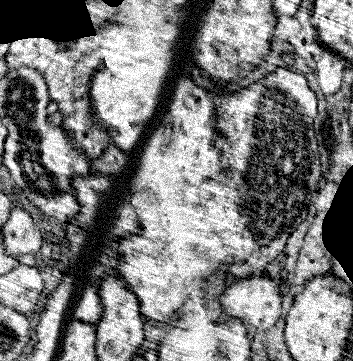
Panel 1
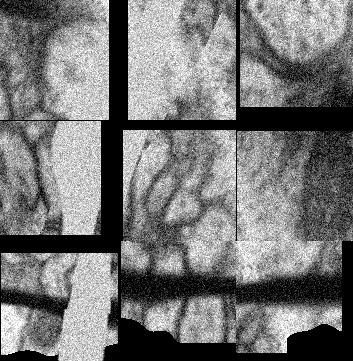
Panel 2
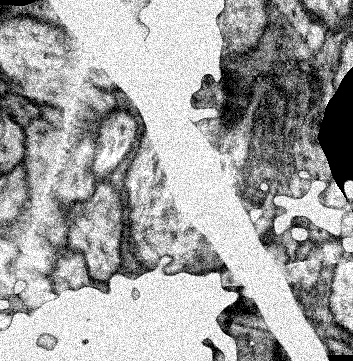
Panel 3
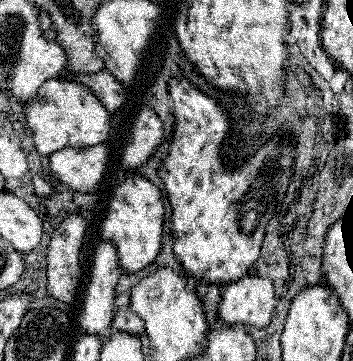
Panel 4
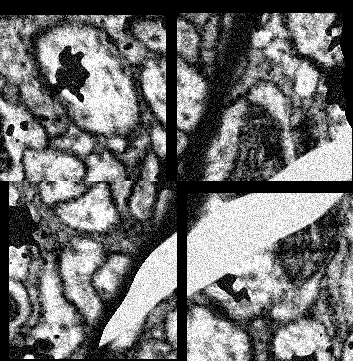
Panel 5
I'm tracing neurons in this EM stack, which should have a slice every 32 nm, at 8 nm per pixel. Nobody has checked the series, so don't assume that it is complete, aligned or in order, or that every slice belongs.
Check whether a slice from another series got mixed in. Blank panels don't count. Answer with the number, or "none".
none

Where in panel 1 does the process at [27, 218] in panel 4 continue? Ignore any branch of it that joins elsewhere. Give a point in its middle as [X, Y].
[20, 288]

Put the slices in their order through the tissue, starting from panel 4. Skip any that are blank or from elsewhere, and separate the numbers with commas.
4, 3, 2, 5, 1

